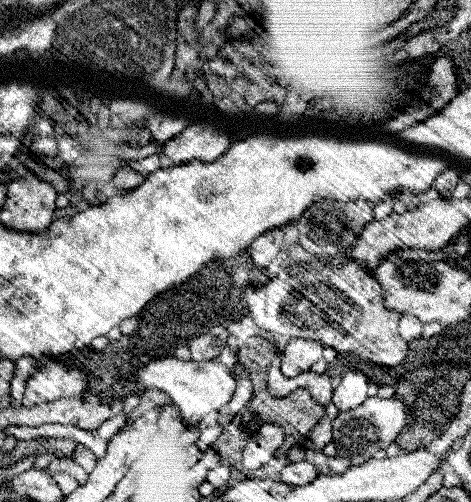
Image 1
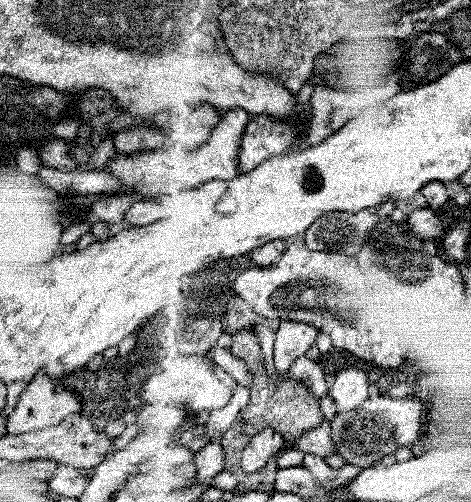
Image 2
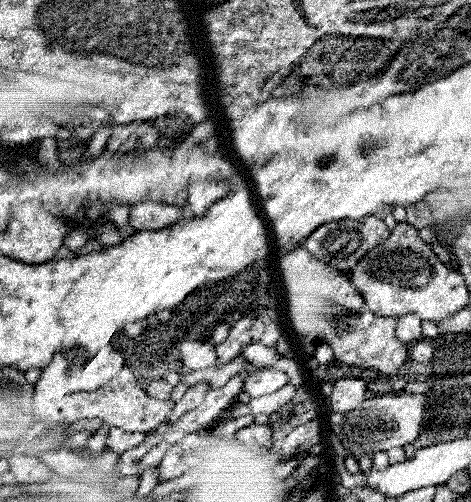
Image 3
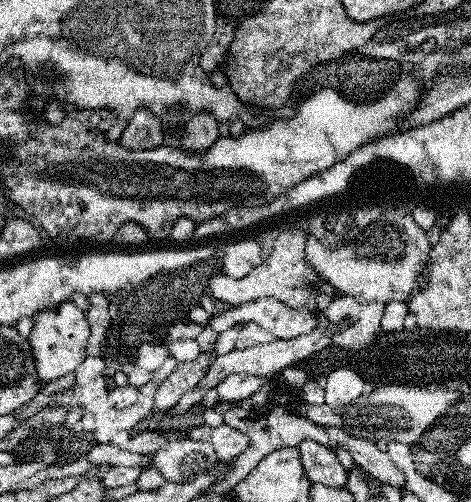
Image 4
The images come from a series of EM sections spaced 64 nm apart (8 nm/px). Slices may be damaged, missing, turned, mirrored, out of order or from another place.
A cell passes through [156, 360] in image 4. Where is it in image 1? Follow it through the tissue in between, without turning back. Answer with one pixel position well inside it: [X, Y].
[200, 387]

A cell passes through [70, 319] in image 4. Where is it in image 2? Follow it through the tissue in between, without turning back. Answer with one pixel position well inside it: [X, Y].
[39, 406]

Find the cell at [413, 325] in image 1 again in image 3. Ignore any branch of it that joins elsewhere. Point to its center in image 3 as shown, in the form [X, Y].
[409, 328]

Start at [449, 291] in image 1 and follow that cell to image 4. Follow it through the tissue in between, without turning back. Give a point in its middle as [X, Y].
[393, 259]

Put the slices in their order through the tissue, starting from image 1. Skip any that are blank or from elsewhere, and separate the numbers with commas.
1, 2, 3, 4

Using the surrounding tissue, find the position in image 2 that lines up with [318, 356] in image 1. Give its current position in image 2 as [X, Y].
[314, 346]

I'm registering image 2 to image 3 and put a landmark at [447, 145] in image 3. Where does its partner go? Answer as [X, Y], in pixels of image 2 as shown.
[435, 142]

